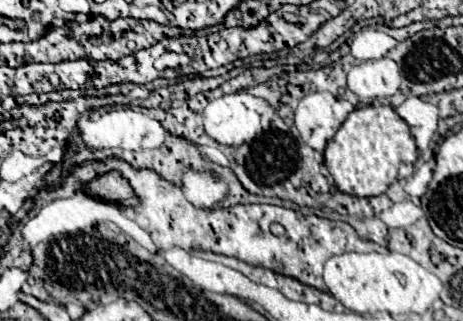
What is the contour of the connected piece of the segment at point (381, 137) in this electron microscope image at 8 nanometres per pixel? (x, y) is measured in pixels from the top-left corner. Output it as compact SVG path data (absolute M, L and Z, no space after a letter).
M367 106L353 110L325 148L325 166L335 180L335 186L341 192L359 198L383 194L389 184L397 180L399 168L403 164L413 164L415 160L415 140L409 128L405 128L405 120L401 120L391 106Z

